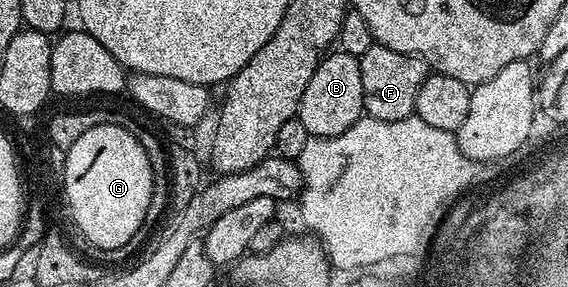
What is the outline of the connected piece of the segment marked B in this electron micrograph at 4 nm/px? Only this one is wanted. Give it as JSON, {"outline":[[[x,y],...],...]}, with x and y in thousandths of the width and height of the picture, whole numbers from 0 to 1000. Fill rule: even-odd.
{"outline":[[[606,174],[572,185],[563,206],[553,265],[546,265],[546,293],[539,293],[539,321],[532,321],[528,352],[526,422],[537,436],[539,460],[553,481],[579,481],[609,460],[632,411],[643,408],[641,352],[637,348],[637,237],[632,202],[616,195]]]}

